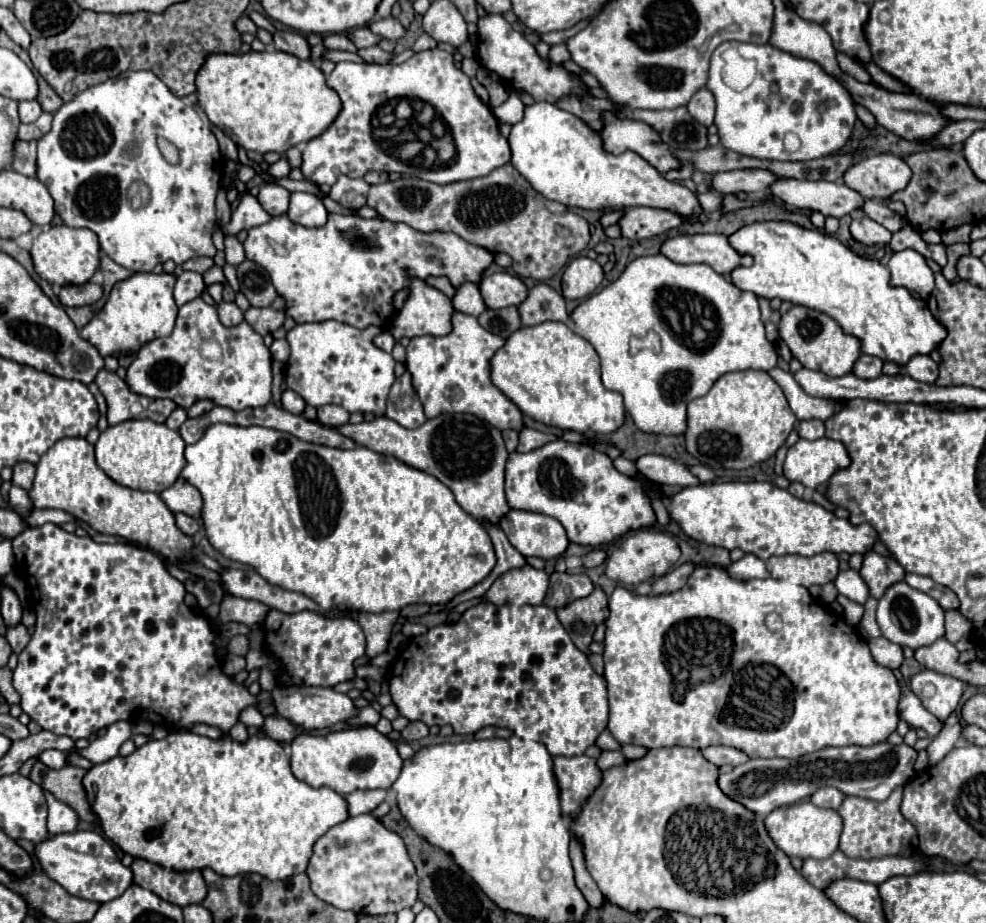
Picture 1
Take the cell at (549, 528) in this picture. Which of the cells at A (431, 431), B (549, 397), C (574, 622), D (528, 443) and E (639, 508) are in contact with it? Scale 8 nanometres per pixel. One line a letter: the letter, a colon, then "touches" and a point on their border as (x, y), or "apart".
A: touches (503, 517)
B: apart
C: apart
D: apart
E: touches (547, 516)

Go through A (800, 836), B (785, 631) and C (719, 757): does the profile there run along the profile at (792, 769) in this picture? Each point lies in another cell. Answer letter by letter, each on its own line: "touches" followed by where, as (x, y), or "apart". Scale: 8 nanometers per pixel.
A: touches (786, 805)
B: touches (818, 750)
C: touches (741, 764)

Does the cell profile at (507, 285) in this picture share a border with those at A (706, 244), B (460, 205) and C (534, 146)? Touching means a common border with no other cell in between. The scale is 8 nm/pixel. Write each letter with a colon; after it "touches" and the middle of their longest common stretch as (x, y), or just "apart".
A: apart
B: touches (516, 274)
C: apart

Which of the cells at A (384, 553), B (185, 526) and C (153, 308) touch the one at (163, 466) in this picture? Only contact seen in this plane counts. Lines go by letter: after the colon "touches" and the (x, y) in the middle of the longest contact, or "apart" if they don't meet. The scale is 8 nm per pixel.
A: touches (185, 460)
B: apart
C: apart

